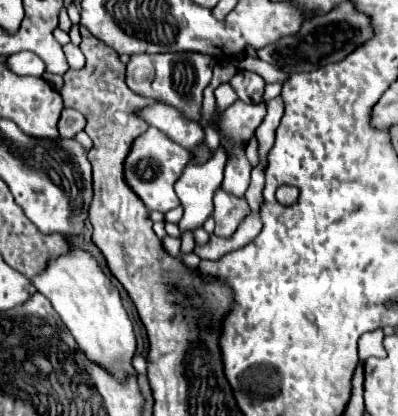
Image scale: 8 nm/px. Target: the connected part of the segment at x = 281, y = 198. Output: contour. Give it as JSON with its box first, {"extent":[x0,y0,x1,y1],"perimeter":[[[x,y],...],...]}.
{"extent":[276,185,299,204],"perimeter":[[[283,185],[276,191],[276,198],[280,204],[294,204],[299,196],[299,190],[296,187]]]}

